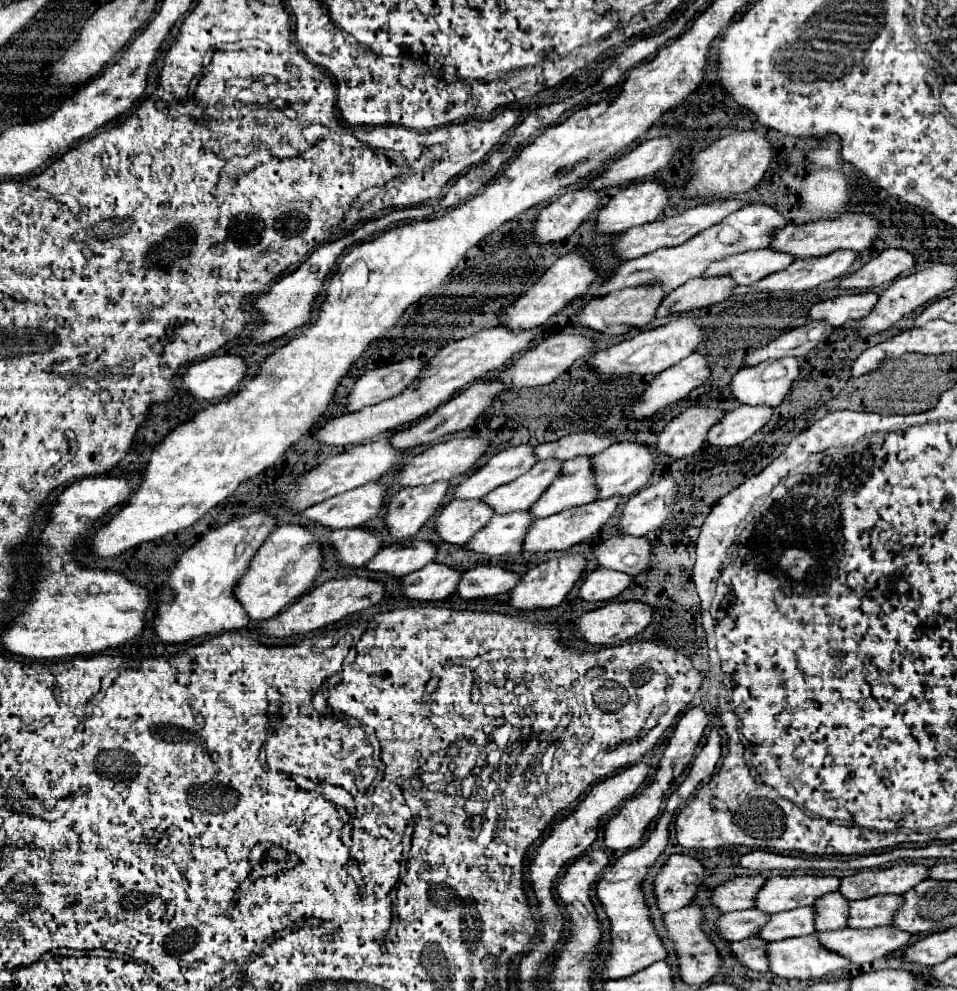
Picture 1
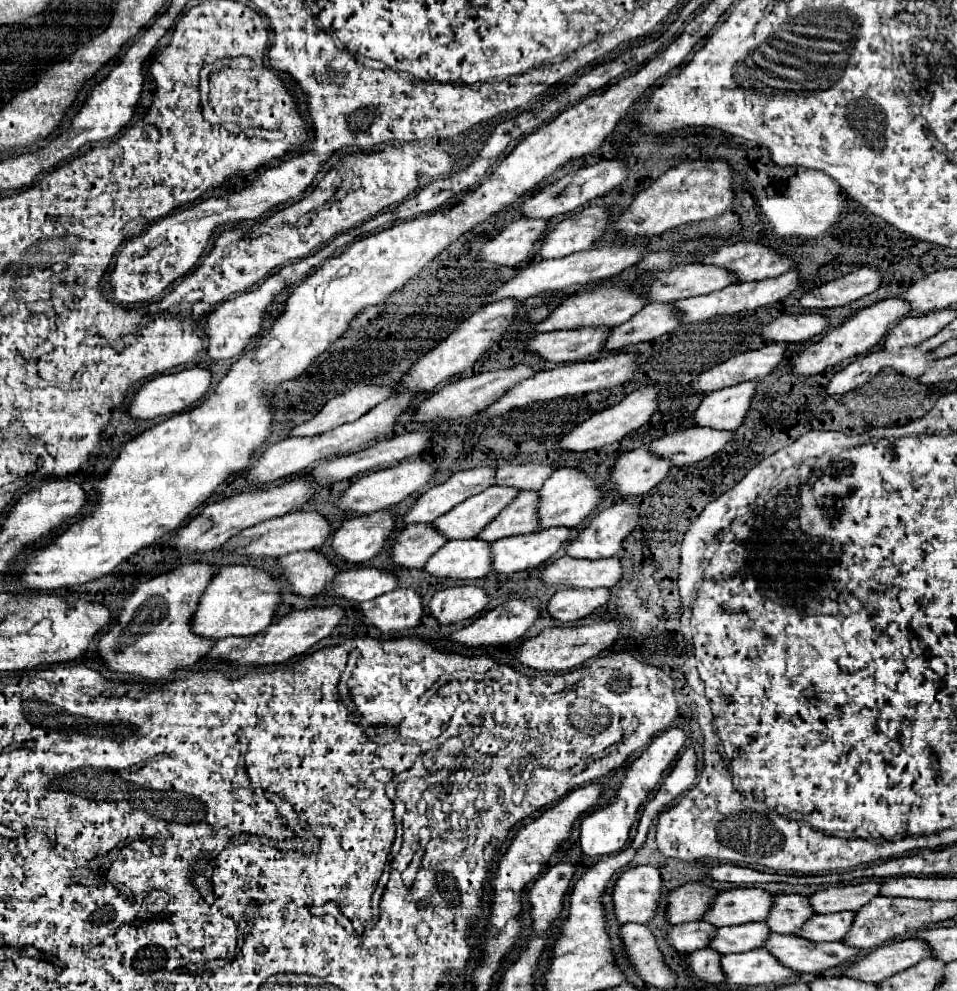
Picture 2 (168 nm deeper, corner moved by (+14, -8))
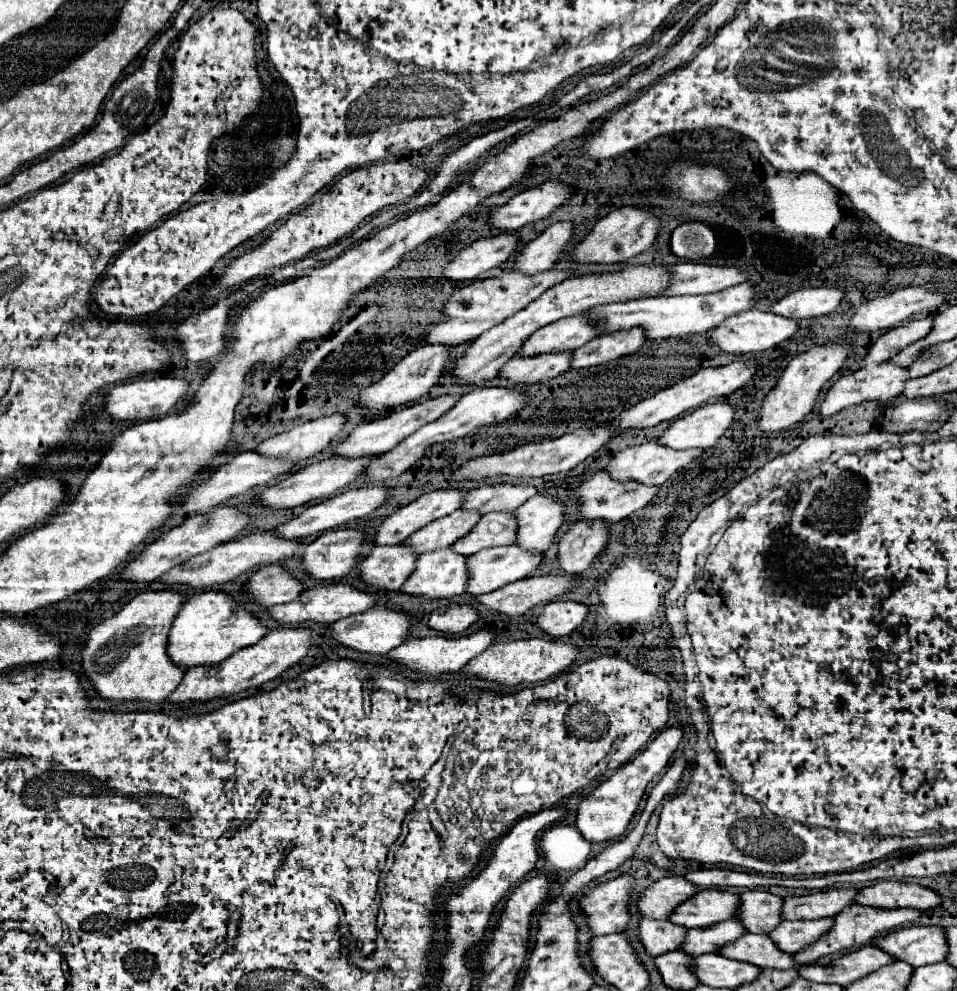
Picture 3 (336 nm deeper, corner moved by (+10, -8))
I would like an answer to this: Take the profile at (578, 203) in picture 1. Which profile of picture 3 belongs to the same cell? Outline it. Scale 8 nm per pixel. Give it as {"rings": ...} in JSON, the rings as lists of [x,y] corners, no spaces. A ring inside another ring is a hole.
{"rings":[[[497,235],[489,239],[477,239],[467,245],[443,271],[447,281],[471,281],[481,273],[501,267],[517,249],[517,235]]]}

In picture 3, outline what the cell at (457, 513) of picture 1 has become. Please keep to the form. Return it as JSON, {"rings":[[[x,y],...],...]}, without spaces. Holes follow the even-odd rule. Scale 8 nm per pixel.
{"rings":[[[373,547],[359,565],[359,579],[379,591],[399,591],[415,569],[417,555],[411,547]]]}

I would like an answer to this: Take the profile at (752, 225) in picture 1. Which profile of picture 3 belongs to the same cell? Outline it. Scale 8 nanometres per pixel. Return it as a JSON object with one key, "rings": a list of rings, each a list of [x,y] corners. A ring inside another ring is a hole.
{"rings":[[[573,315],[567,319],[559,319],[535,331],[527,341],[523,341],[521,349],[517,351],[519,357],[537,357],[543,353],[561,353],[573,351],[587,341],[595,339],[597,327],[585,321],[583,315]]]}

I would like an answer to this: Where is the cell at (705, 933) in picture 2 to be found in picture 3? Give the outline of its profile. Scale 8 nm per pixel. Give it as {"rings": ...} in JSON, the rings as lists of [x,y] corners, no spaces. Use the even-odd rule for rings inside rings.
{"rings":[[[641,919],[637,925],[637,939],[643,943],[645,951],[651,957],[655,957],[659,953],[667,953],[671,949],[679,949],[685,933],[687,933],[685,927],[673,925],[669,921]]]}

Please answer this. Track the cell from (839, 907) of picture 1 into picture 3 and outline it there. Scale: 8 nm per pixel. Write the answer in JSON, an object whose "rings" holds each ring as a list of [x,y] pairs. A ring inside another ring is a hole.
{"rings":[[[743,891],[735,917],[749,933],[771,933],[781,923],[781,897],[769,891]]]}

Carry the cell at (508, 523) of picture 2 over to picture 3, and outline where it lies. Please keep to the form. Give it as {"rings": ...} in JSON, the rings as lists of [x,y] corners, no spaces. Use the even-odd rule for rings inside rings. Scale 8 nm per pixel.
{"rings":[[[489,513],[459,541],[453,543],[453,551],[469,557],[481,549],[503,547],[515,543],[515,525],[511,513]]]}

